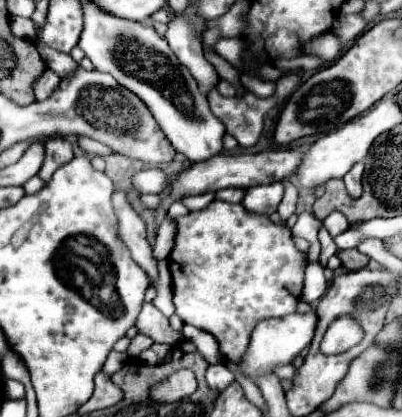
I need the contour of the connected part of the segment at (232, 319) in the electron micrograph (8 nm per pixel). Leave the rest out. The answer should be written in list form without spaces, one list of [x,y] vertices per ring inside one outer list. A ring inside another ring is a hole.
[[[214,200],[204,210],[190,212],[178,218],[176,226],[176,246],[170,254],[176,314],[184,320],[184,324],[192,324],[214,334],[222,354],[234,362],[240,362],[256,322],[260,322],[262,318],[294,312],[294,306],[298,304],[302,294],[306,268],[304,254],[296,250],[288,226],[278,226],[264,214],[248,212],[242,204]]]

